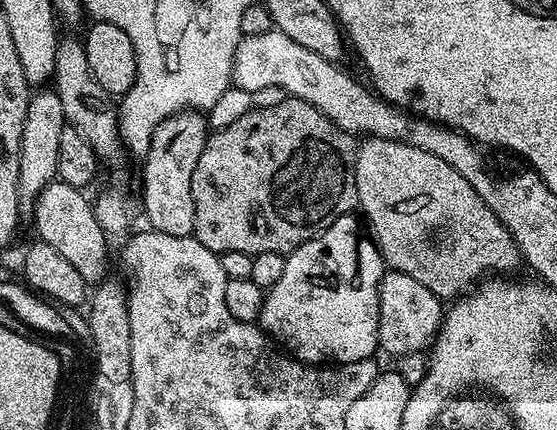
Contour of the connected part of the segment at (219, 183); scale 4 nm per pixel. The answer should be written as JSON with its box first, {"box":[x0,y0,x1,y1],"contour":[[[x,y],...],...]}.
{"box":[193,97,357,255],"contour":[[[296,97],[282,99],[264,109],[251,109],[207,138],[205,151],[193,170],[194,237],[209,251],[222,254],[239,251],[249,254],[273,251],[289,255],[309,239],[336,224],[338,217],[356,212],[357,175],[355,174],[354,136],[321,115],[317,107]]]}

